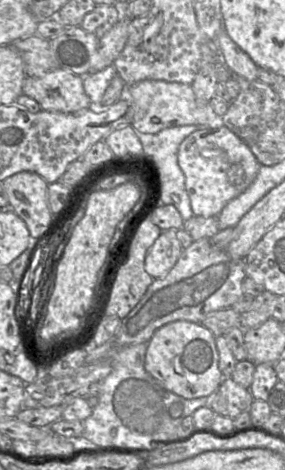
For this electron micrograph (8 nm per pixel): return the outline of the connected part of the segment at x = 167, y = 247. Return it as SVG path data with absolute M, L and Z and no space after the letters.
M163 230L145 257L145 270L154 279L164 277L176 264L182 251L176 230Z

